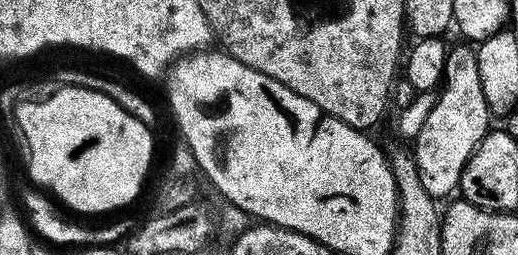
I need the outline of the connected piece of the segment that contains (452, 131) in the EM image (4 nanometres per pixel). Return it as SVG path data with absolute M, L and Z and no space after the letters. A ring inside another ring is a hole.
M462 42L455 52L453 49L449 53L444 87L437 93L432 112L428 114L412 146L422 187L435 200L442 200L446 195L449 197L450 192L459 187L468 158L487 132L491 131L490 120L492 113L480 86L475 49L469 43Z

